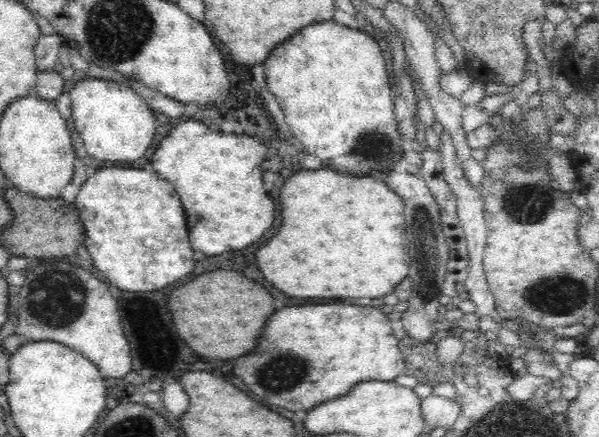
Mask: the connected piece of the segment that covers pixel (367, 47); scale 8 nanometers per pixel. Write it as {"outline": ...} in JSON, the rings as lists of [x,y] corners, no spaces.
{"outline":[[[334,19],[327,20],[327,22],[315,22],[315,24],[306,26],[304,29],[299,30],[295,36],[289,38],[282,45],[276,46],[273,52],[267,56],[267,60],[262,63],[264,65],[264,72],[266,76],[267,89],[275,96],[278,104],[282,108],[285,121],[291,130],[291,134],[305,146],[305,152],[313,154],[315,157],[320,158],[324,164],[328,166],[335,166],[341,168],[343,174],[351,176],[364,176],[365,172],[371,170],[379,172],[387,172],[389,166],[403,160],[403,147],[401,147],[401,133],[397,127],[397,121],[393,114],[393,103],[396,94],[396,87],[387,75],[387,68],[385,67],[385,56],[377,42],[367,35],[362,29],[355,27],[347,27],[340,25]]]}

